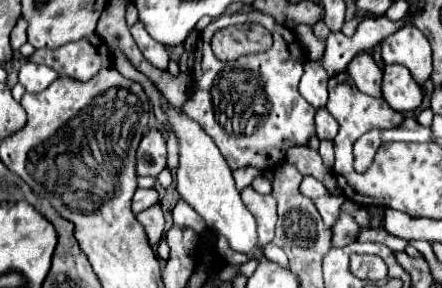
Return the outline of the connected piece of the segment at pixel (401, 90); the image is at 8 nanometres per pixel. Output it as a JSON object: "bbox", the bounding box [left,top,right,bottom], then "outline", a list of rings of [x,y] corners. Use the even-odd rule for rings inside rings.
{"bbox":[381,64,423,112],"outline":[[[389,64],[383,70],[381,84],[383,100],[399,112],[413,112],[423,98],[421,86],[411,78],[411,72],[401,64]]]}

